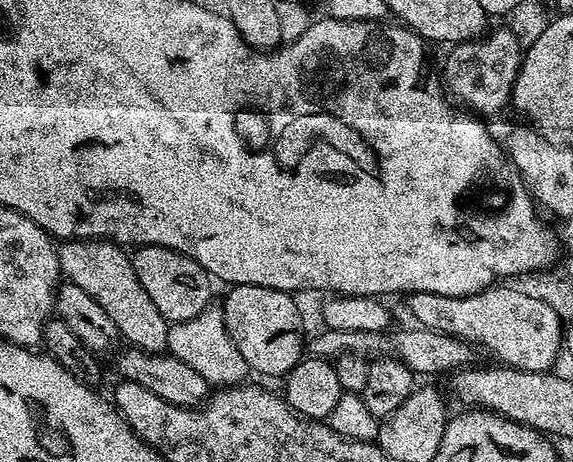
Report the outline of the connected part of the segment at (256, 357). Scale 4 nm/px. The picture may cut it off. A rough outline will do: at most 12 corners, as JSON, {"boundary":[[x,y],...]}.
{"boundary":[[235,285],[221,305],[250,370],[284,378],[307,349],[294,298]]}

